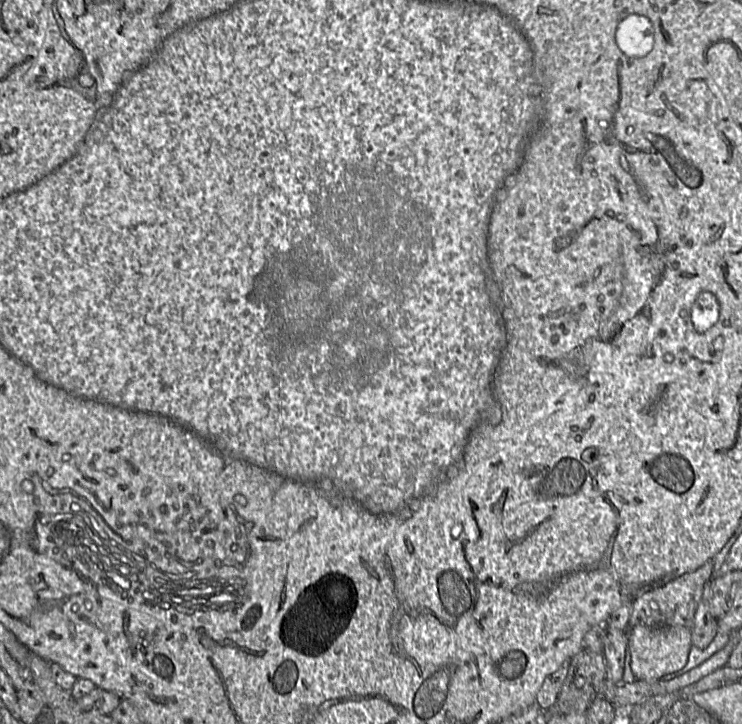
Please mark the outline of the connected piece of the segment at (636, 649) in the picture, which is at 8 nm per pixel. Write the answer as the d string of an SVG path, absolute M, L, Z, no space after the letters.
M683 626L629 627L629 649L631 652L631 670L636 680L659 680L684 668L688 661L691 642L691 630Z

